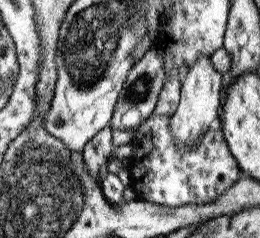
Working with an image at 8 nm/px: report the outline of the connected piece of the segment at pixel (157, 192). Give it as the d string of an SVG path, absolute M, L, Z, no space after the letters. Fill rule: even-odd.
M150 115L133 130L129 143L133 146L131 158L125 160L125 167L132 179L129 187L134 190L137 199L158 206L182 207L212 203L232 189L243 173L229 151L222 130L210 130L194 145L180 149L170 134L170 115Z

